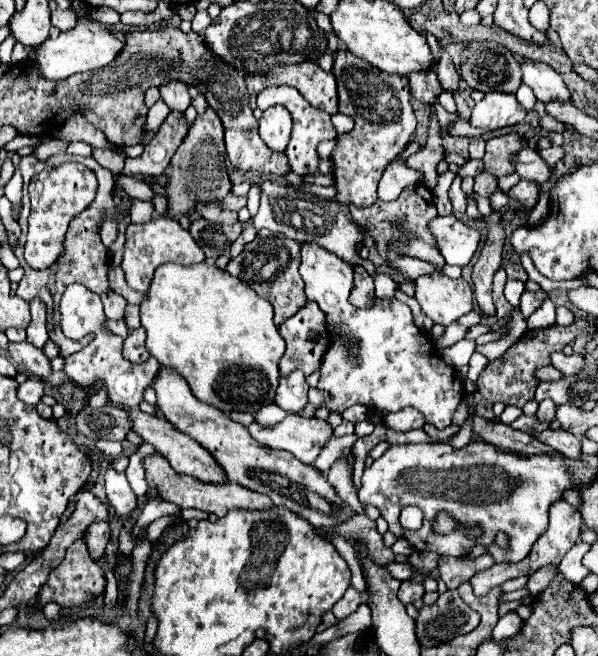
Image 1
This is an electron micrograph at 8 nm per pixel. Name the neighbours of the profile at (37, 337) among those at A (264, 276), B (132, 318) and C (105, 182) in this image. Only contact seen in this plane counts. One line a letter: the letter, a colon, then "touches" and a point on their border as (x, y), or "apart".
A: apart
B: apart
C: touches (47, 313)

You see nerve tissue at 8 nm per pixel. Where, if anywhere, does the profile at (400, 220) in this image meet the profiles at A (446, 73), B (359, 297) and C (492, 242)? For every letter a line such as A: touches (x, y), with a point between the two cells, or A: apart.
A: apart
B: apart
C: apart

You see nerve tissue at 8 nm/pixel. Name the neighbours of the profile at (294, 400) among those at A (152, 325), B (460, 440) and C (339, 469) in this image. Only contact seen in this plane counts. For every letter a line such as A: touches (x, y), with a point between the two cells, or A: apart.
A: touches (276, 389)
B: apart
C: apart

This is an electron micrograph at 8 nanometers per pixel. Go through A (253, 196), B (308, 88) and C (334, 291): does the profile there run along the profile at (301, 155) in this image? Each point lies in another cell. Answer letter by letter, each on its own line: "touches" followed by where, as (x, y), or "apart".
A: apart
B: touches (300, 93)
C: apart

